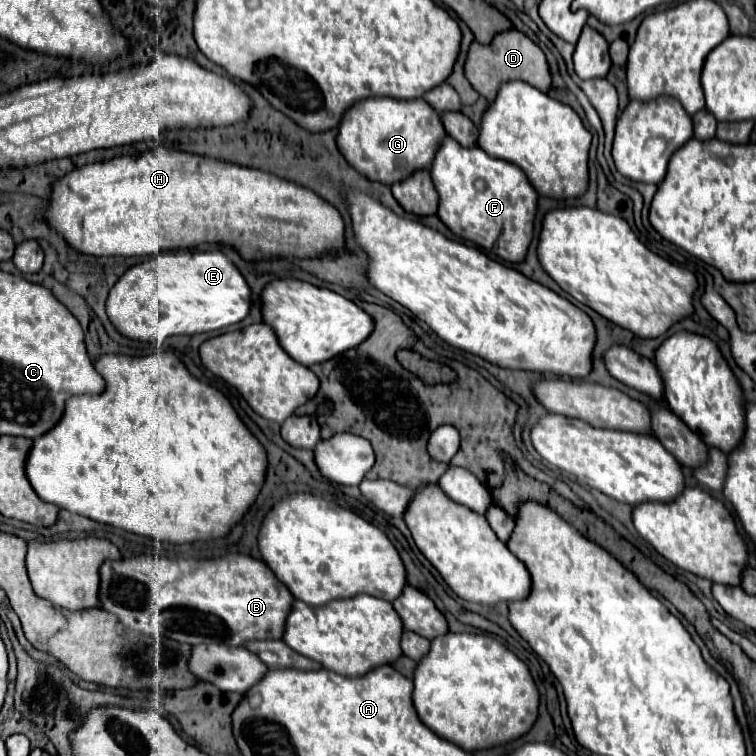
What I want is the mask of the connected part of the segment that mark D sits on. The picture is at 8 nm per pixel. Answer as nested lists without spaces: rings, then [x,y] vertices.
[[[515,28],[495,34],[495,40],[491,40],[491,44],[487,46],[473,40],[467,52],[467,60],[465,60],[465,76],[471,82],[471,86],[487,100],[493,100],[499,84],[507,80],[523,80],[543,92],[547,92],[551,84],[549,66],[547,66],[543,50]]]

